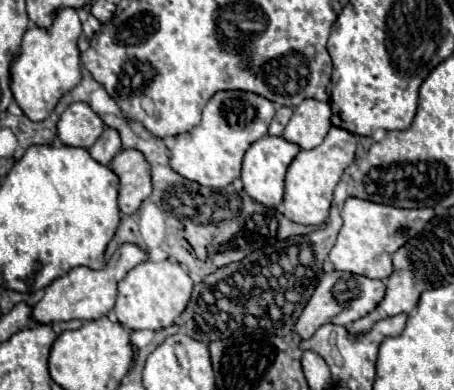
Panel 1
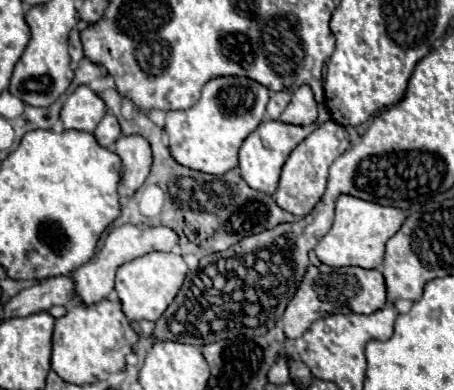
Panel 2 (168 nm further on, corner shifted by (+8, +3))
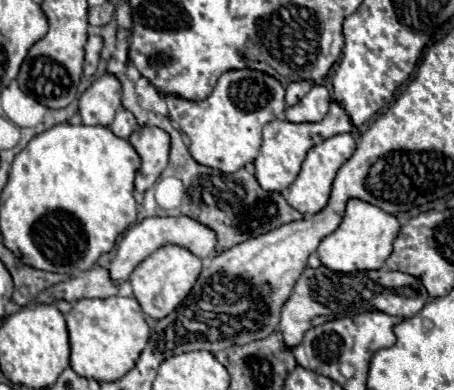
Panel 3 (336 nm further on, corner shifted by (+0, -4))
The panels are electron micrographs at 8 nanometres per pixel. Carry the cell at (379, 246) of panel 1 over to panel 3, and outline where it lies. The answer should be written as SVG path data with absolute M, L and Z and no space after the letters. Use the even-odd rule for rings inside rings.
M352 198L346 204L346 214L338 230L320 242L318 258L334 272L352 272L352 266L356 270L380 270L386 258L392 254L392 242L396 240L396 232L400 232L400 222L396 216L368 202Z

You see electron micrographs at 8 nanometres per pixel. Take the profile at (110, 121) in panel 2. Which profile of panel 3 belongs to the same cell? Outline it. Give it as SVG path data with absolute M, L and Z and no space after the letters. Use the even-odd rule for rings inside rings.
M118 110L118 114L116 114L116 118L114 118L114 122L112 122L112 126L110 126L110 130L118 136L118 138L128 138L134 130L136 130L136 118L128 112L128 110Z

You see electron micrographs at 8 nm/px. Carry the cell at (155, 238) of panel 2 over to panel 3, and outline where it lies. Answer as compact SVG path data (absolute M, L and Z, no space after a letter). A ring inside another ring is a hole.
M178 216L178 218L146 218L140 224L134 224L132 228L128 228L118 244L118 252L114 256L114 260L108 266L110 272L110 280L114 284L122 284L128 280L130 272L144 260L148 258L152 252L156 252L162 246L168 244L176 244L182 246L186 250L190 250L192 254L196 254L198 258L208 258L214 254L214 246L216 246L216 234L206 228L204 224L188 218L188 216Z

